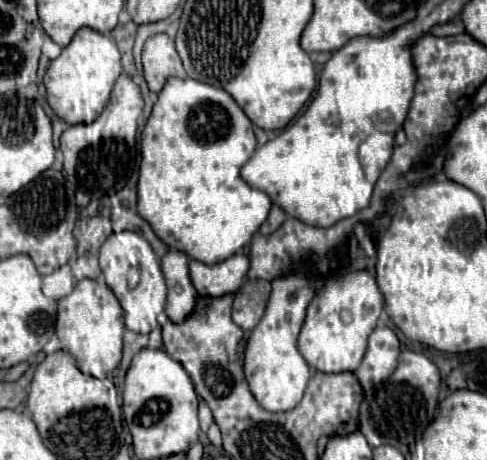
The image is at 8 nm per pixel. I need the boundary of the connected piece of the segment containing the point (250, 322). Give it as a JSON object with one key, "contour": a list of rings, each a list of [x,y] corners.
{"contour":[[[245,280],[245,284],[235,294],[233,320],[243,330],[253,330],[265,312],[269,294],[271,294],[271,282],[267,282],[267,280]]]}

